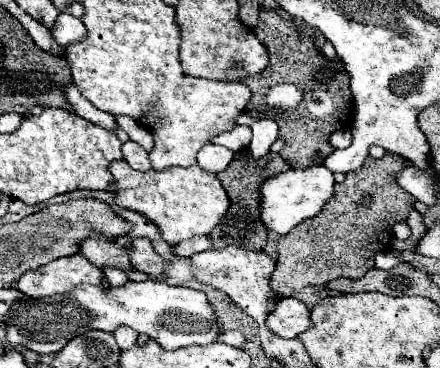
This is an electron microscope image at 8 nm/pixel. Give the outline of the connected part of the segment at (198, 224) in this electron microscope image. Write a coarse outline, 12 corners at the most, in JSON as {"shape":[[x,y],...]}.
{"shape":[[110,163],[120,207],[172,245],[210,233],[230,199],[198,165]]}

